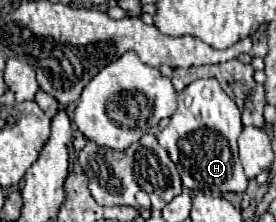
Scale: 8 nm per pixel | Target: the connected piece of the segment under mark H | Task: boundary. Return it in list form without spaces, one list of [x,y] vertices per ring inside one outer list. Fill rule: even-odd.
[[[198,79],[178,93],[178,109],[170,117],[166,129],[156,133],[156,139],[170,153],[186,189],[200,189],[204,193],[244,193],[248,177],[238,159],[236,141],[240,131],[240,109],[224,93],[220,83],[216,79]]]

